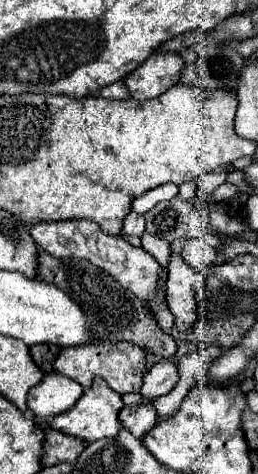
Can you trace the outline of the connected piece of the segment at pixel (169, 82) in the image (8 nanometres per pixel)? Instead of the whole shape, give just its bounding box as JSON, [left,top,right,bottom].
[125,52,185,100]

